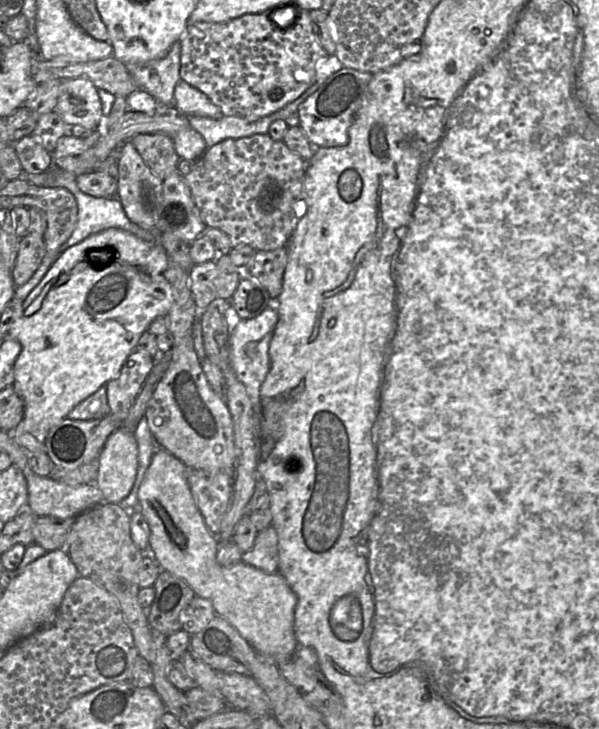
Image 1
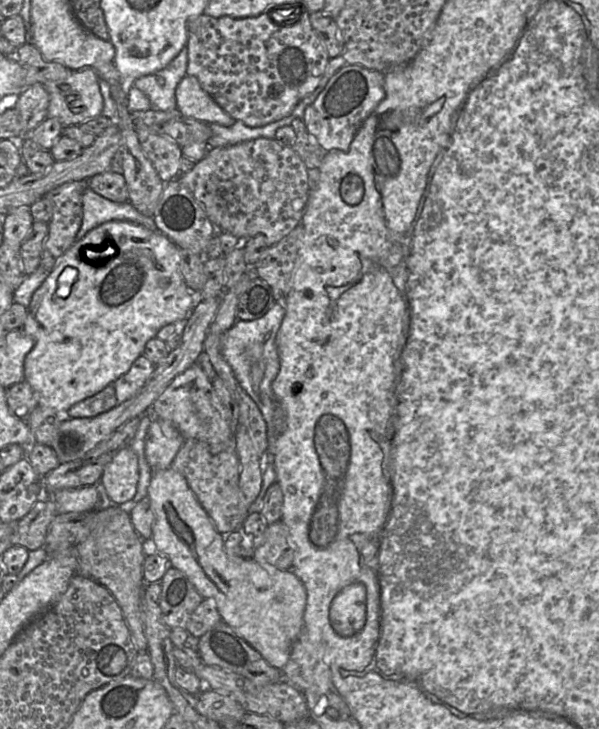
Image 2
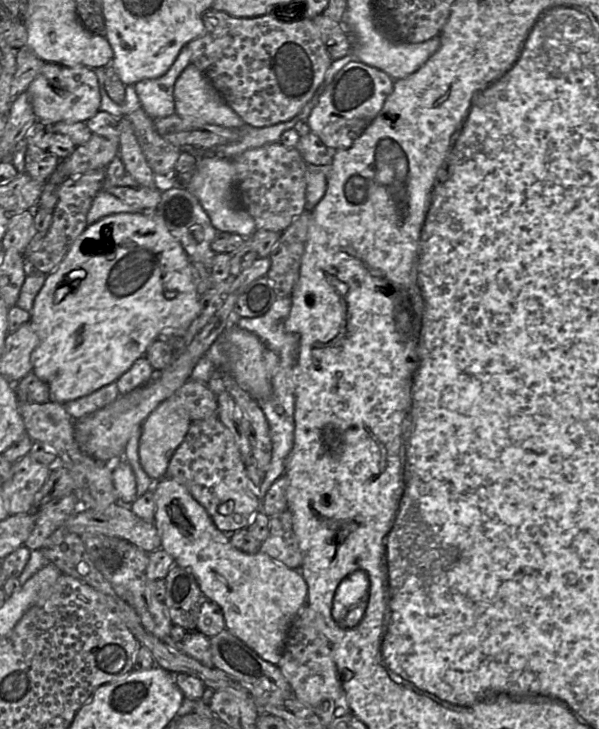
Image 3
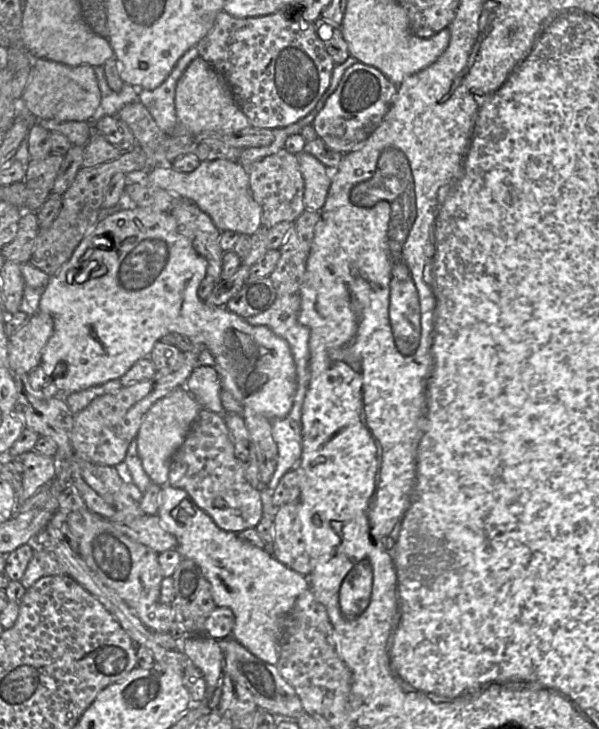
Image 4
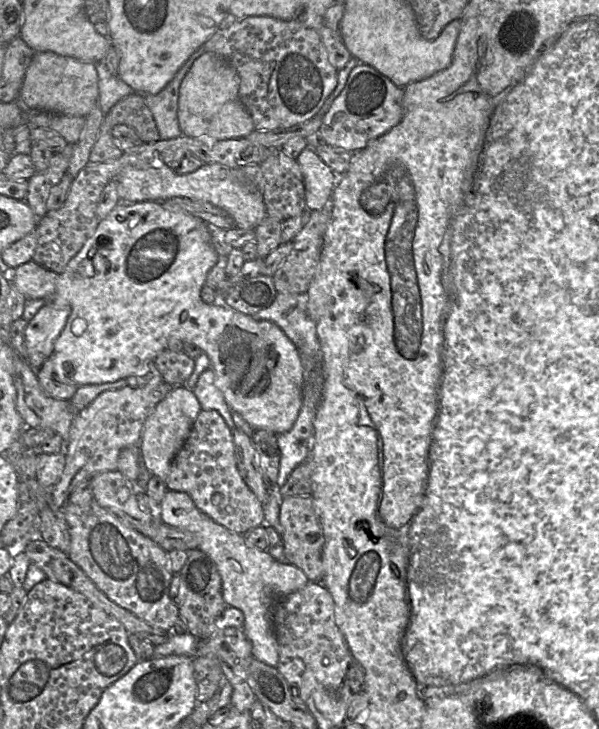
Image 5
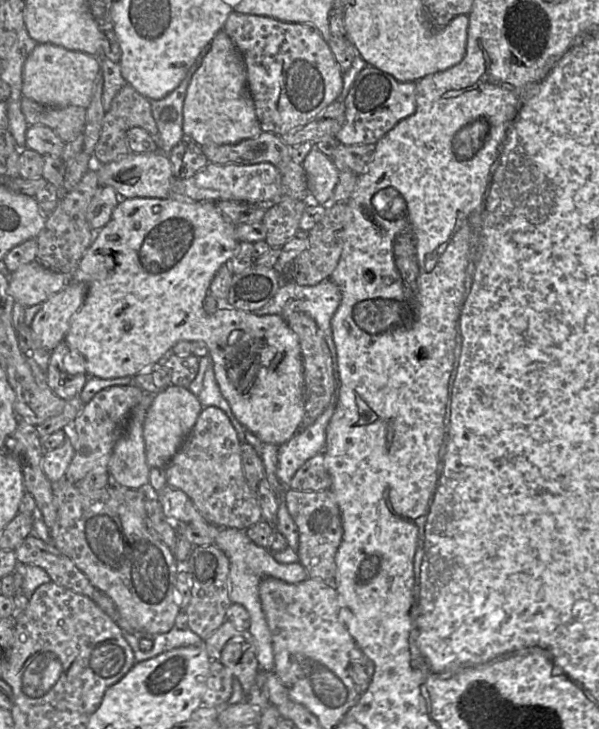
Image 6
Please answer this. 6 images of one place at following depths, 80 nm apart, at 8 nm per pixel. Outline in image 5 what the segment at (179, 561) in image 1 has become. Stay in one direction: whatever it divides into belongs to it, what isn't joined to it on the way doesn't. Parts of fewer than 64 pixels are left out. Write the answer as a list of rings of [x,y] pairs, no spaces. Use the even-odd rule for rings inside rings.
[[[167,489],[158,505],[158,516],[162,523],[196,535],[198,549],[213,560],[221,576],[225,603],[244,614],[243,631],[252,644],[254,658],[276,667],[279,651],[273,625],[274,608],[289,594],[309,582],[305,573],[293,564],[275,560],[267,550],[260,550],[248,544],[243,534],[215,522],[196,507],[186,492]]]

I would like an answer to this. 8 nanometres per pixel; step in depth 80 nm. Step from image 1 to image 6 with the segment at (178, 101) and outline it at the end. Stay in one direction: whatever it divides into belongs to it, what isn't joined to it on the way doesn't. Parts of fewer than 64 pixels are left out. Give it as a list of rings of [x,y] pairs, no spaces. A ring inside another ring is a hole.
[[[222,29],[199,55],[201,65],[194,72],[183,104],[183,133],[197,145],[235,144],[258,136],[261,126],[251,96],[245,63],[231,38]]]

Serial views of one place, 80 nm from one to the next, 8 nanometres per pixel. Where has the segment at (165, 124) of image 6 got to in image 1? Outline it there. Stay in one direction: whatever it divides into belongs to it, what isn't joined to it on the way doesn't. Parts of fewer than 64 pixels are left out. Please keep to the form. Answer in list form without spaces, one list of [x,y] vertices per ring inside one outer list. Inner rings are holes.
[[[176,41],[163,58],[126,66],[139,89],[151,94],[161,105],[171,106],[175,87],[181,80],[180,57],[181,44]]]

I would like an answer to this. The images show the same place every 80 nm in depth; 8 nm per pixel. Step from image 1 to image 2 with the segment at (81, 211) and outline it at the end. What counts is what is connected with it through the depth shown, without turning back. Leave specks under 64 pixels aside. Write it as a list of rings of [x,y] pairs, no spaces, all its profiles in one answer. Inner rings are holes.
[[[88,187],[82,196],[82,208],[82,224],[75,237],[75,241],[83,238],[90,230],[112,220],[130,221],[152,231],[159,231],[154,217],[147,217],[141,214],[128,201],[124,203],[111,201],[95,193]]]

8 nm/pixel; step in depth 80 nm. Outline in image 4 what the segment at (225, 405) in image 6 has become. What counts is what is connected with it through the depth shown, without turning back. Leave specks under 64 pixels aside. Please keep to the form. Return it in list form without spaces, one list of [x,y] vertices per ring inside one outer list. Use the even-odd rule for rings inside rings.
[[[198,366],[191,373],[185,387],[206,409],[221,416],[226,413],[221,401],[221,384],[219,374],[214,367]]]

